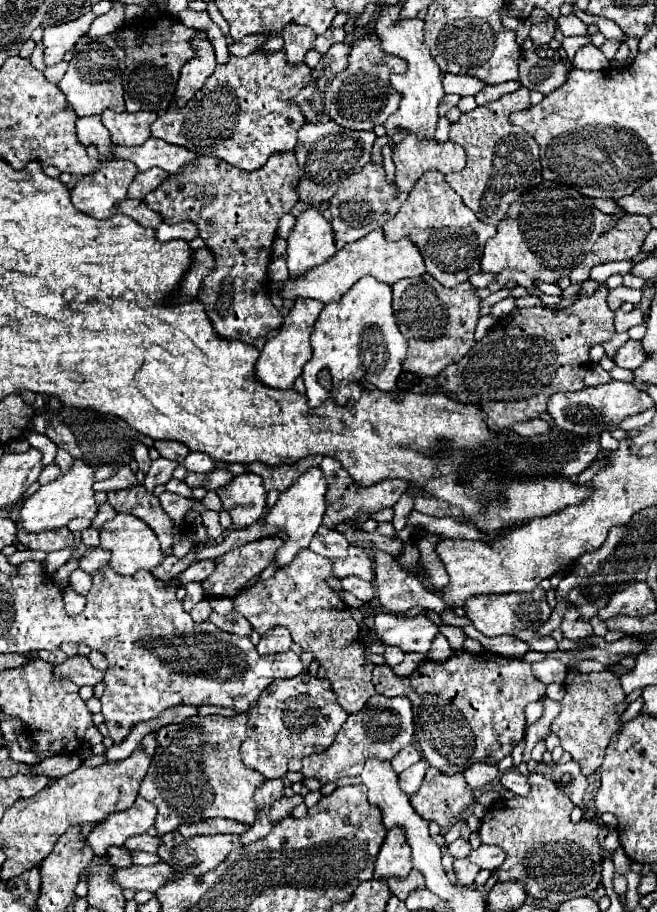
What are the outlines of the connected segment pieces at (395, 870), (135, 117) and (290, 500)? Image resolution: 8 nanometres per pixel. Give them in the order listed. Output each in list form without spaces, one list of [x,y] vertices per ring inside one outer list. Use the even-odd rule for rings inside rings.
[[[390,830],[384,838],[384,844],[374,862],[374,878],[406,878],[412,870],[410,862],[410,846],[404,838],[402,830]]]
[[[102,112],[102,122],[114,144],[138,146],[150,138],[150,126],[158,116],[154,112]]]
[[[312,468],[306,474],[302,474],[300,480],[296,480],[288,490],[284,490],[278,498],[278,502],[274,504],[274,508],[266,514],[264,522],[268,526],[276,526],[284,532],[284,544],[278,548],[276,556],[274,556],[274,564],[278,568],[288,566],[294,556],[298,554],[298,550],[306,548],[314,536],[314,532],[318,530],[320,522],[322,522],[322,514],[326,510],[324,506],[324,494],[326,494],[326,482],[324,482],[324,474],[320,472],[320,468]]]

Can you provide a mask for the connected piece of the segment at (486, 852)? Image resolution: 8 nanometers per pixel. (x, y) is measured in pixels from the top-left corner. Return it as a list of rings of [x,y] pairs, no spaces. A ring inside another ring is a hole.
[[[480,846],[476,850],[470,850],[468,854],[468,860],[478,864],[480,868],[486,868],[486,870],[494,870],[496,866],[500,866],[504,862],[504,850],[500,850],[498,846]]]

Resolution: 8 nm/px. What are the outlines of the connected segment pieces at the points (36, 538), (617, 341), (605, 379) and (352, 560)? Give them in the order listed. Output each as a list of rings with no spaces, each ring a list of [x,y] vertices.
[[[64,526],[60,530],[44,530],[44,534],[24,534],[24,530],[18,528],[16,538],[20,544],[24,544],[28,550],[42,550],[46,554],[74,548],[74,534]]]
[[[624,332],[624,334],[616,334],[616,336],[612,336],[610,340],[606,340],[602,346],[604,346],[604,350],[606,350],[606,354],[616,354],[618,352],[618,348],[622,346],[622,342],[628,342],[630,340],[630,336]]]
[[[592,364],[586,370],[584,382],[586,386],[597,386],[610,382],[612,378],[599,364]]]
[[[350,546],[346,558],[334,558],[332,560],[336,578],[346,578],[346,576],[358,576],[362,580],[372,580],[374,578],[374,562],[372,554],[366,548],[360,546]]]

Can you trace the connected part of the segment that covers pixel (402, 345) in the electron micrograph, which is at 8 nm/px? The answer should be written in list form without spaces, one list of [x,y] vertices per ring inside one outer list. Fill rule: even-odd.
[[[372,276],[360,278],[336,304],[324,306],[314,324],[310,340],[312,358],[306,362],[302,378],[312,406],[320,406],[320,402],[328,398],[338,404],[346,404],[350,398],[358,398],[362,388],[366,388],[366,378],[380,378],[380,374],[384,374],[380,370],[390,370],[390,384],[384,386],[384,390],[396,390],[396,380],[402,372],[408,342],[398,330],[392,310],[392,288],[388,284],[382,284]],[[322,368],[328,368],[332,374],[332,390],[324,390],[318,384],[316,374]]]

